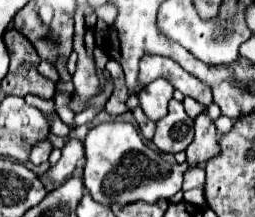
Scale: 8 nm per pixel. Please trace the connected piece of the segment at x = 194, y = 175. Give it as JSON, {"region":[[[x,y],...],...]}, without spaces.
{"region":[[[189,168],[185,172],[185,182],[183,182],[183,192],[193,190],[193,188],[203,188],[205,184],[205,170],[203,168]]]}

